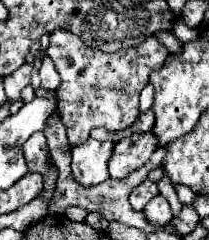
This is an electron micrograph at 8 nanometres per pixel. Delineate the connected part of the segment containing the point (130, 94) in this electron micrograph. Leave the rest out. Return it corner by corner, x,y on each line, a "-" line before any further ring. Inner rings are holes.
53,31
47,53
61,75
61,85
55,91
57,111
67,129
71,147
85,143
95,127
105,127
111,133
131,127
139,117
139,93
149,83
149,73
155,71
153,65
163,65
169,57
165,45
153,35
137,47
105,53
87,47
69,31

